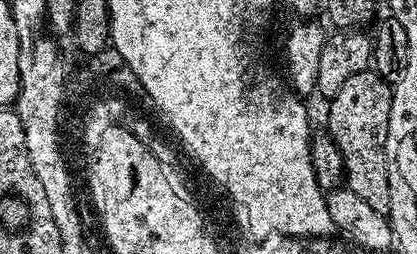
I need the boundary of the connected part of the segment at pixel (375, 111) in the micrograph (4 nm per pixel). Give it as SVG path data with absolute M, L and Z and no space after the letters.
M367 70L360 74L352 74L348 82L329 101L330 113L326 116L325 131L329 132L331 139L342 155L342 166L344 169L345 187L352 189L372 210L386 214L390 210L390 199L388 198L388 170L386 169L386 155L384 154L384 142L388 134L388 110L392 106L392 84L387 77L378 75L373 70Z

